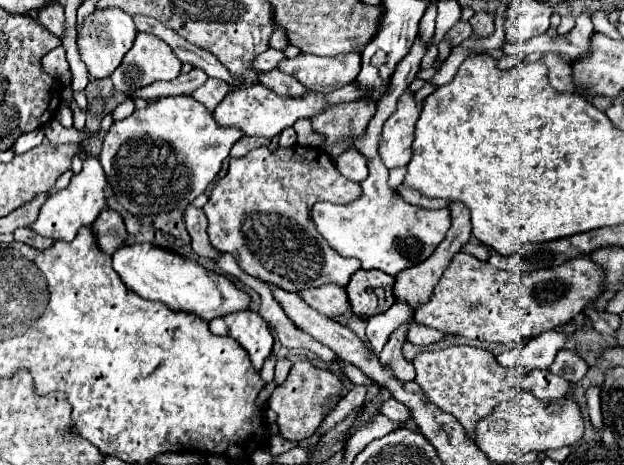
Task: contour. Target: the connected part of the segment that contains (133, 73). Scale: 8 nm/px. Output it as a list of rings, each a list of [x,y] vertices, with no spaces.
[[[138,32],[134,46],[126,52],[122,64],[114,70],[112,84],[116,90],[130,94],[130,92],[134,92],[146,84],[152,84],[156,80],[176,78],[180,74],[180,68],[182,68],[180,60],[174,56],[174,50],[164,40],[158,40],[158,36],[150,36],[150,32]]]

